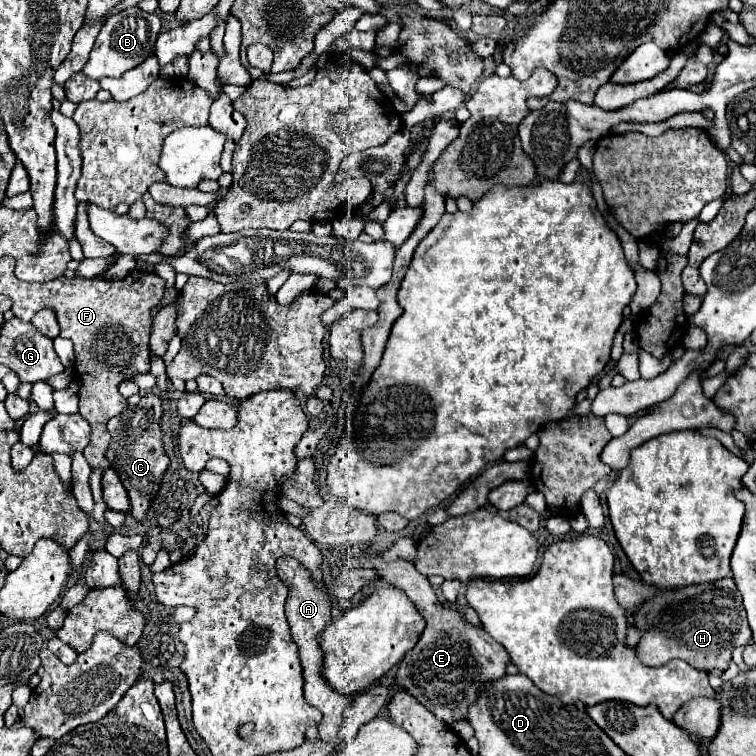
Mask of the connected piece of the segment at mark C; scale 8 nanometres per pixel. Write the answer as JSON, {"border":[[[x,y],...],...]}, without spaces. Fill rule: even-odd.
{"border":[[[146,393],[138,405],[130,405],[120,415],[112,417],[108,421],[108,431],[112,435],[110,449],[106,451],[106,457],[110,459],[112,467],[120,475],[130,503],[132,503],[132,515],[136,521],[144,521],[154,497],[158,495],[162,487],[164,473],[170,467],[170,457],[164,449],[164,431],[162,431],[162,417],[164,417],[164,401],[156,393]]]}

